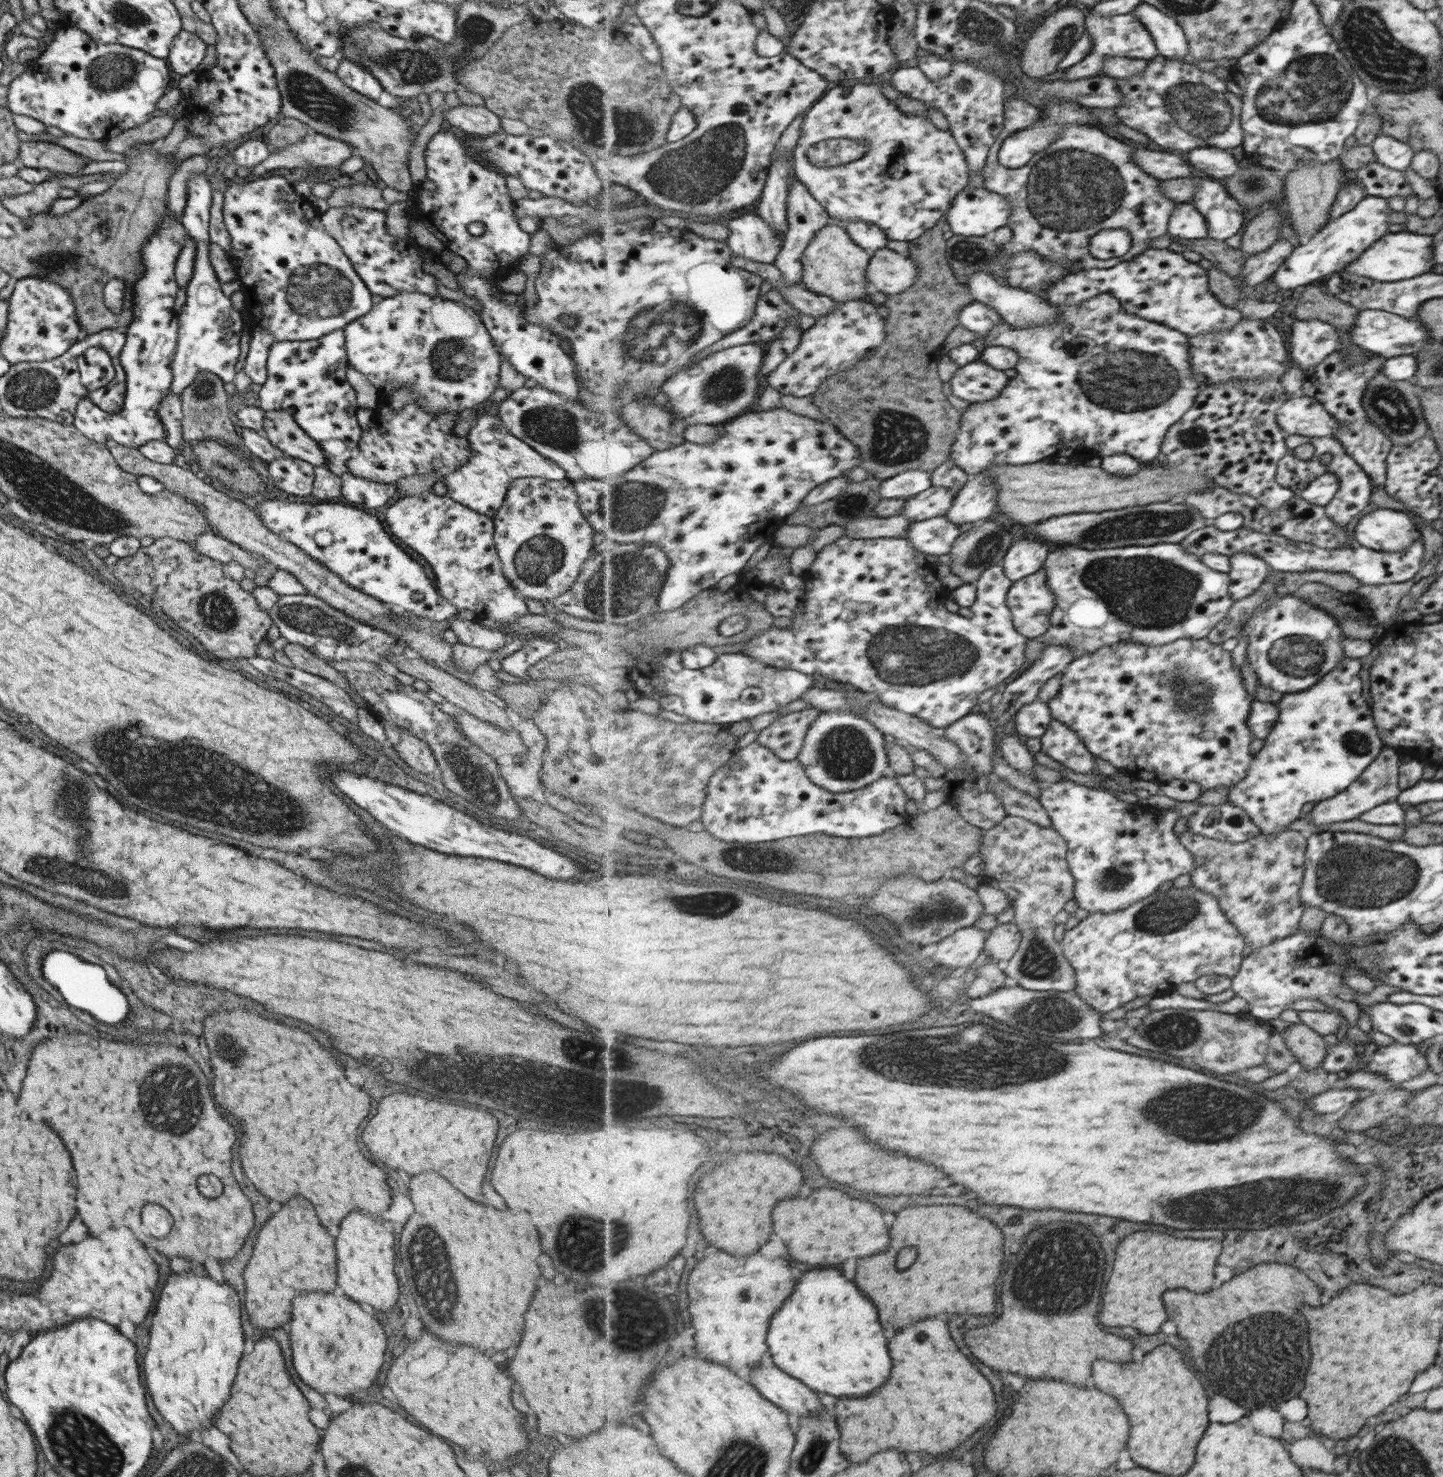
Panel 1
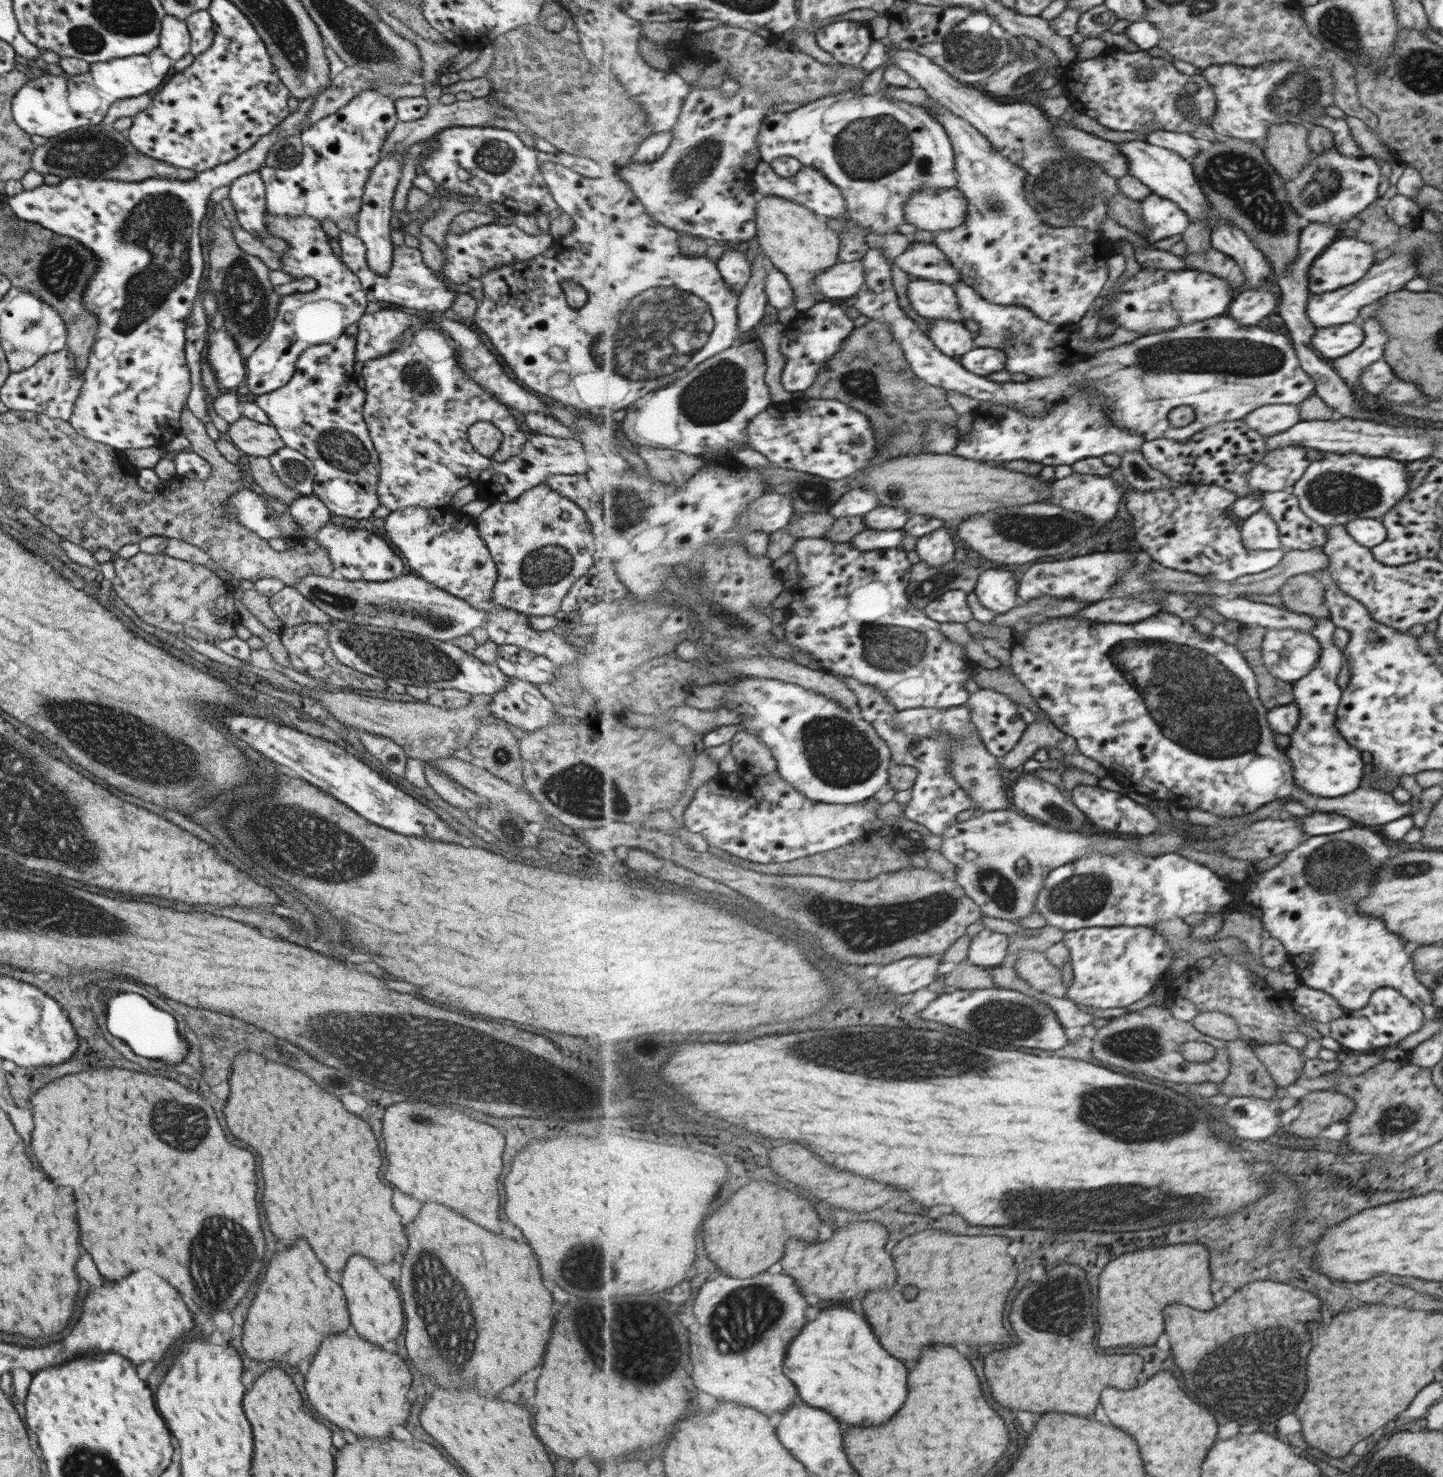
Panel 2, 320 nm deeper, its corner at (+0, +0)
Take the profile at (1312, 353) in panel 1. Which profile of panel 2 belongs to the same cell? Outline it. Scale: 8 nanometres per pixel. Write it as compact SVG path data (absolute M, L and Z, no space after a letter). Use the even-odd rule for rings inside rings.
M1395 253L1383 260L1381 264L1374 264L1366 272L1366 276L1359 278L1354 285L1333 290L1322 294L1310 295L1306 305L1307 318L1314 324L1315 329L1350 323L1362 306L1367 306L1377 300L1386 298L1389 294L1404 288L1409 280L1416 278L1416 268L1413 259L1403 253Z

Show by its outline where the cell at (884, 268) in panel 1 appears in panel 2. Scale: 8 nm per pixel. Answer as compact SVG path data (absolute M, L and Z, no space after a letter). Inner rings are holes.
M862 261L837 263L815 278L815 289L829 300L855 298L867 284L866 267Z

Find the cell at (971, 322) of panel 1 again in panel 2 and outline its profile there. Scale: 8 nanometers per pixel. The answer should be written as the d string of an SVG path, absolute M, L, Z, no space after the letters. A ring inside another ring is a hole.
M909 277L908 300L912 308L925 319L965 320L955 288L941 282Z

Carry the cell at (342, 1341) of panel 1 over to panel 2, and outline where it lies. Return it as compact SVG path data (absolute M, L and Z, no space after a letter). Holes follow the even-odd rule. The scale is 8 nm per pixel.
M353 1328L339 1336L325 1338L305 1374L307 1402L317 1414L339 1428L361 1434L361 1438L385 1438L391 1426L399 1426L407 1420L409 1384L411 1376L401 1357L383 1352L360 1336L355 1338Z

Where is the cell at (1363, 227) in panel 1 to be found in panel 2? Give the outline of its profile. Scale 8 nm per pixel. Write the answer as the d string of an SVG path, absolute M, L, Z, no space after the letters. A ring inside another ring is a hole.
M1242 289L1227 312L1239 324L1259 324L1277 306L1277 296L1267 289Z

